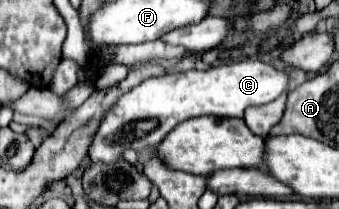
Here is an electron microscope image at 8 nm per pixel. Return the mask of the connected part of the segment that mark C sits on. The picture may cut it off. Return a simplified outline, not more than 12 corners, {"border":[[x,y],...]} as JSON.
{"border":[[262,60],[148,78],[88,148],[114,162],[206,114],[244,118],[288,92]]}

